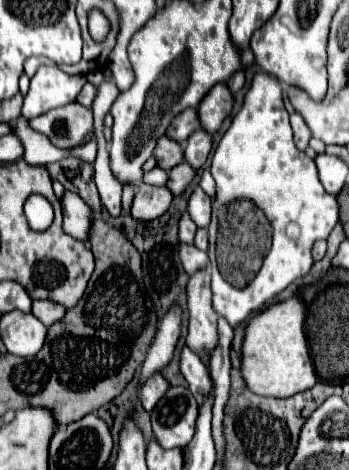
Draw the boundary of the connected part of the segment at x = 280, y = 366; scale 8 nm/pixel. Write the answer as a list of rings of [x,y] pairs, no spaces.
[[[297,297],[275,303],[251,319],[243,341],[241,373],[253,393],[261,397],[291,397],[311,389],[317,383],[309,357],[305,319],[305,305]]]

